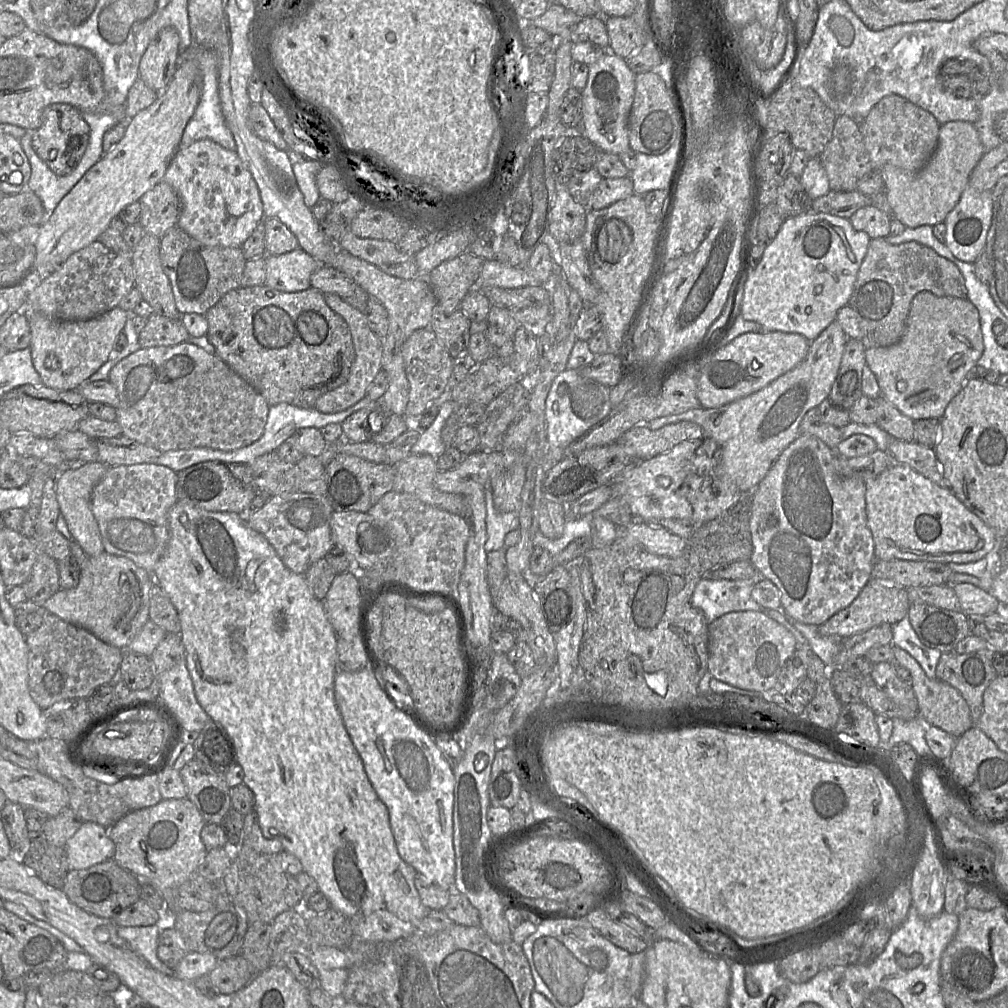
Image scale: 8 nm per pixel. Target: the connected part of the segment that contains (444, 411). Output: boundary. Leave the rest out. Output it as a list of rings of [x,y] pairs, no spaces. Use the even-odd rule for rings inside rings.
[[[448,401],[440,405],[438,415],[433,423],[425,430],[420,430],[418,441],[412,447],[412,454],[430,455],[434,458],[444,453],[447,446],[444,444],[441,432],[450,417],[455,412],[456,403]]]

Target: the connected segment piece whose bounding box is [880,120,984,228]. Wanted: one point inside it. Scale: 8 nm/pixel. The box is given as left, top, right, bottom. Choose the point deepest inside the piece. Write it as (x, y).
(925, 197)

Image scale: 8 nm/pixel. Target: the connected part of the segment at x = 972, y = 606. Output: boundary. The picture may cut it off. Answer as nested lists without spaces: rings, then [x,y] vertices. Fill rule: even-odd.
[[[969,583],[952,585],[966,615],[987,615],[997,611],[999,600],[988,590]]]

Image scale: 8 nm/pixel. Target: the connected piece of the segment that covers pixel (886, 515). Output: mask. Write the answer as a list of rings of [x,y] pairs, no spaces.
[[[893,463],[881,474],[868,480],[865,483],[866,487],[866,513],[867,523],[872,532],[874,540],[875,559],[891,560],[891,559],[904,559],[912,561],[937,561],[943,563],[955,562],[955,563],[967,563],[975,562],[983,557],[990,557],[994,553],[994,547],[996,542],[996,536],[991,527],[989,527],[980,517],[970,511],[953,493],[949,487],[942,487],[937,483],[929,480],[919,472],[912,469],[907,464]]]

